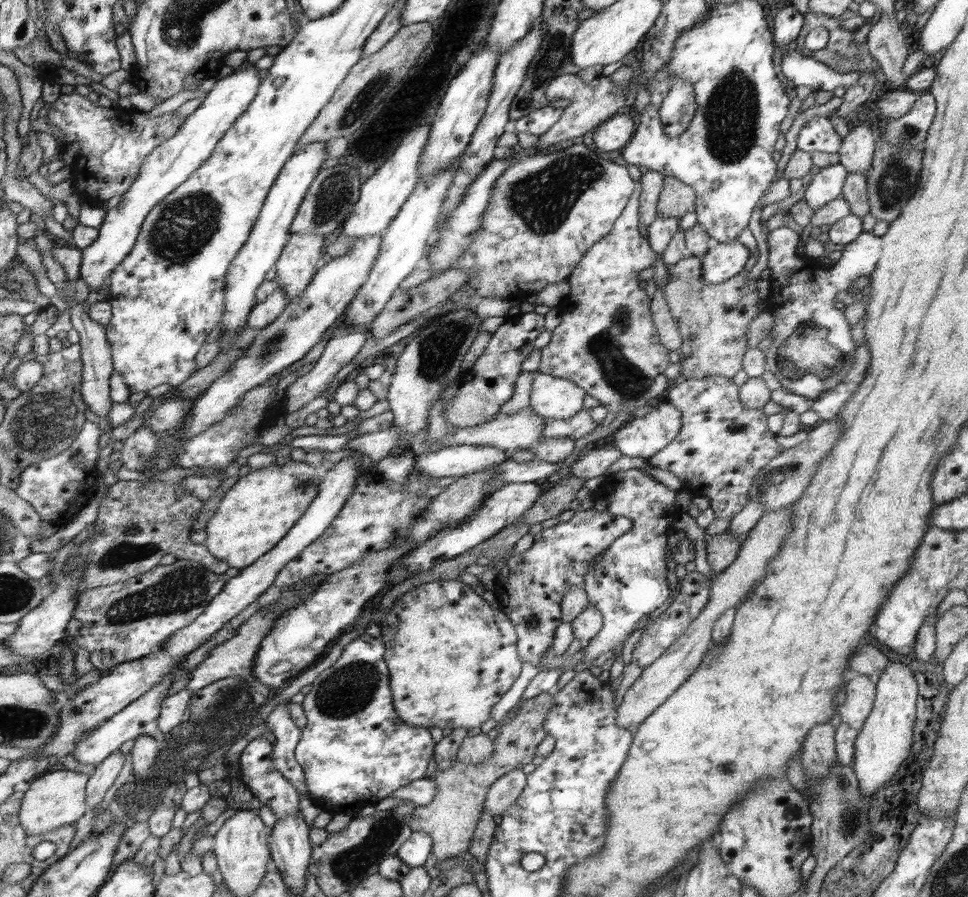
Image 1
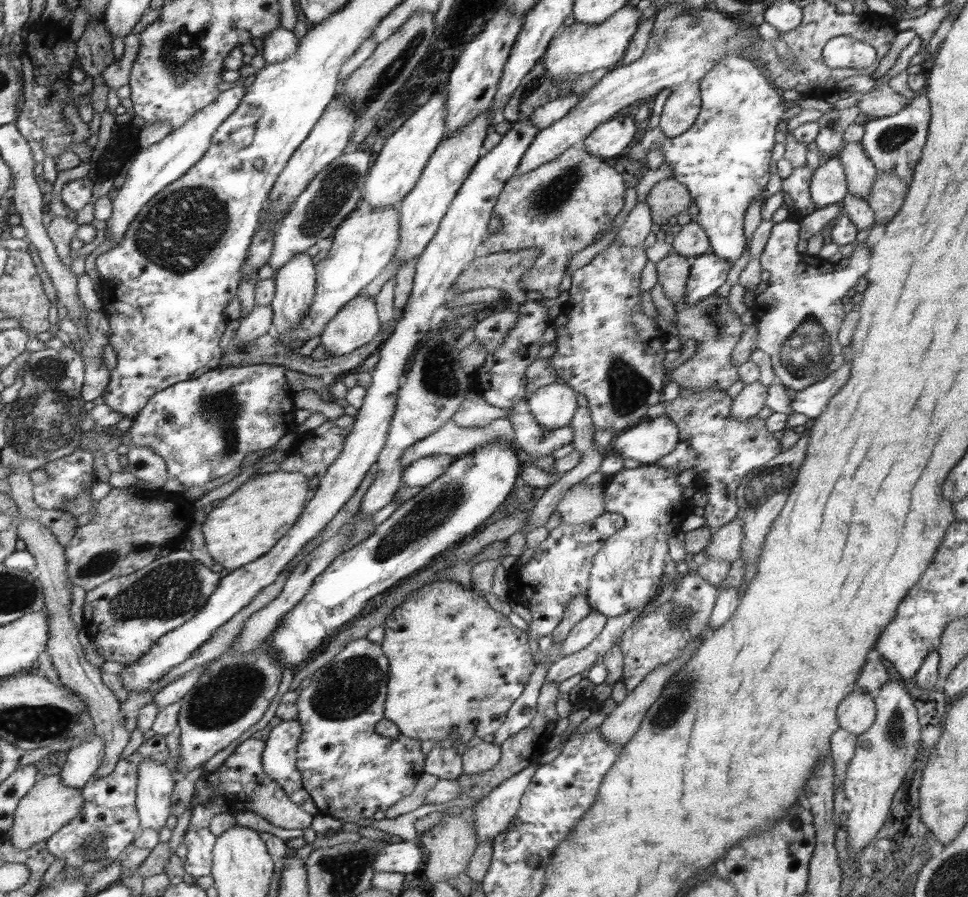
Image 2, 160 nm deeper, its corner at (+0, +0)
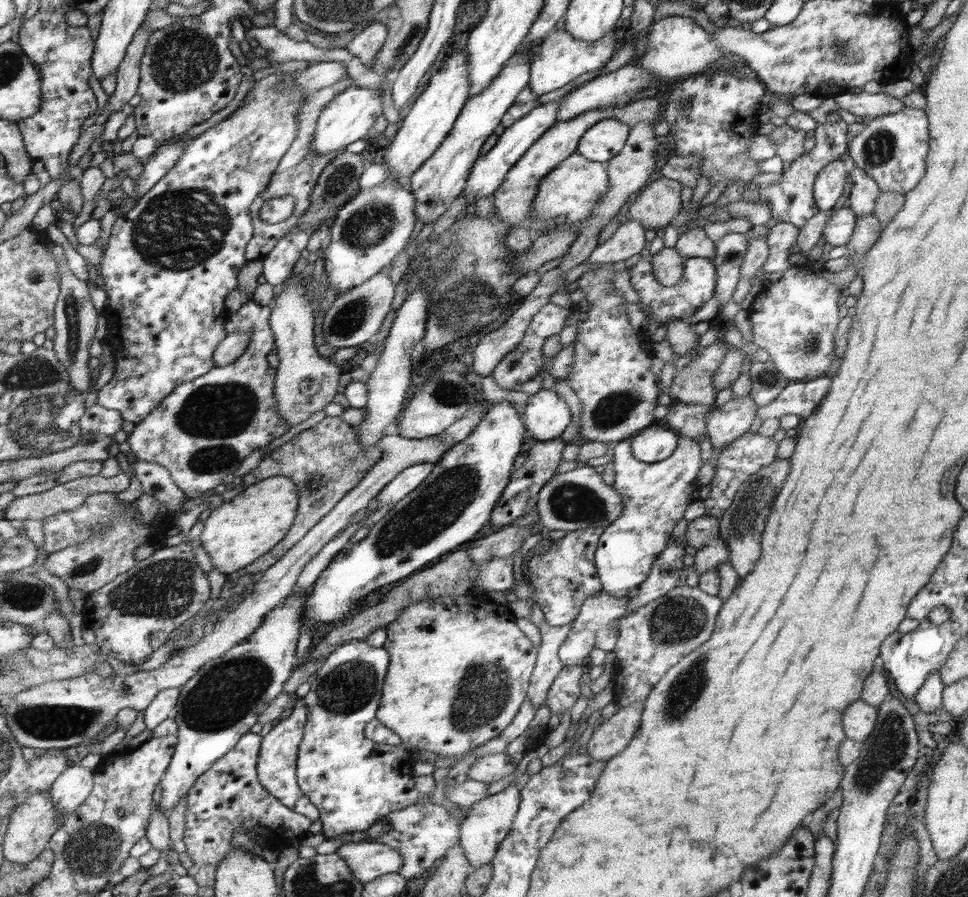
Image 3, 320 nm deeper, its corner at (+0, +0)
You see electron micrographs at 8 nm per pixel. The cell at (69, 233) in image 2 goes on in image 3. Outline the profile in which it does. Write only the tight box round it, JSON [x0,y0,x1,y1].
[52,244,99,394]

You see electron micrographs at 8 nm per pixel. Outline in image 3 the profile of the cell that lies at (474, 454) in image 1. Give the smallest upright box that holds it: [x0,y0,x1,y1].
[375,463,434,508]

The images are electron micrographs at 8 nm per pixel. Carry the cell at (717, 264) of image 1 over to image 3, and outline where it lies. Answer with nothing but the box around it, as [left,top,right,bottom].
[630,258,717,324]

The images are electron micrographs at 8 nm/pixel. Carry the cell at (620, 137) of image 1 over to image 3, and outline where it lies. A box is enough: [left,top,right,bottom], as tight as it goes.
[577,116,630,162]

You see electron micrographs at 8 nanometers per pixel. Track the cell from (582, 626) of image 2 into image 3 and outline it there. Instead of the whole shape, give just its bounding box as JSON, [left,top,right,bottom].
[558,630,596,666]

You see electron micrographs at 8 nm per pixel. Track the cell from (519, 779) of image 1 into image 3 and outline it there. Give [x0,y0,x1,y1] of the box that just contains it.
[460,784,520,870]

